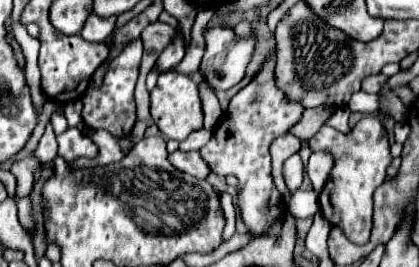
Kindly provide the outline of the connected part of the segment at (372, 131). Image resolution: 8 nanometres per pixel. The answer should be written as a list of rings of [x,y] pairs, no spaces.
[[[364,117],[348,133],[340,133],[330,125],[324,125],[320,133],[310,139],[312,151],[330,151],[334,155],[332,173],[320,193],[320,211],[330,225],[342,227],[346,237],[354,243],[366,243],[372,231],[372,193],[386,179],[386,169],[392,161],[390,143],[382,129],[380,117]]]

